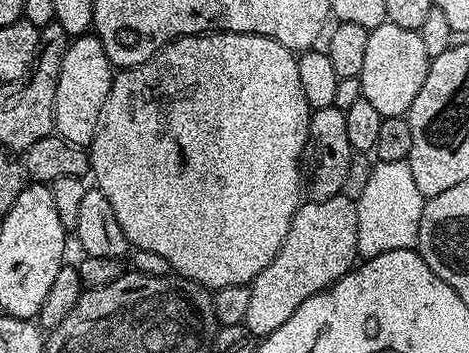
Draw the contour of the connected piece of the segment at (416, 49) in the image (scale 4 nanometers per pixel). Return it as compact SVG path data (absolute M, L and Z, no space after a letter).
M386 21L370 30L367 36L367 52L361 73L361 97L373 105L382 118L400 118L408 115L423 80L427 80L430 59L423 49L423 40L416 30L399 28L399 24Z

